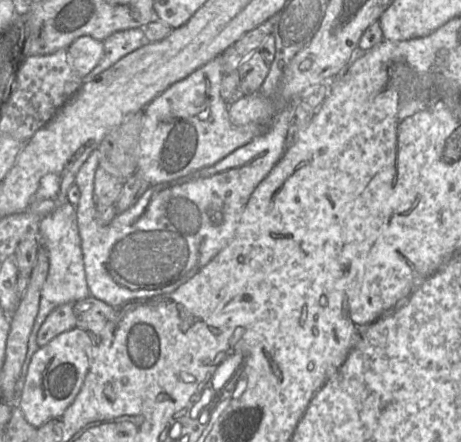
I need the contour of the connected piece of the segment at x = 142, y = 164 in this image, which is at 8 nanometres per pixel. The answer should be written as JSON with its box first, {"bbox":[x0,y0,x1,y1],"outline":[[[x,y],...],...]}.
{"bbox":[137,56,266,185],"outline":[[[220,56],[208,61],[187,77],[172,84],[143,110],[143,124],[138,141],[137,171],[150,185],[157,185],[210,167],[247,144],[266,130],[266,125],[236,125],[229,116],[226,102],[220,94],[223,68]]]}

